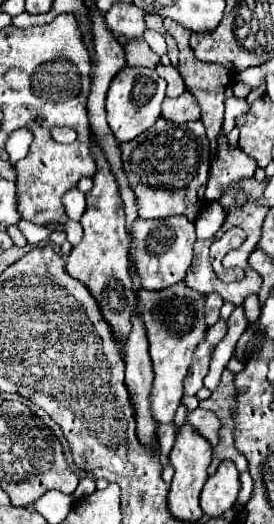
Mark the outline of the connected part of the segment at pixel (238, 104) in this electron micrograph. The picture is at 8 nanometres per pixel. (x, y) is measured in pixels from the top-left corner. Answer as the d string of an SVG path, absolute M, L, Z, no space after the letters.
M239 97L225 99L225 123L223 123L225 135L229 135L229 131L235 127L235 117L249 113L249 109L251 107L249 107L247 99L239 99Z

